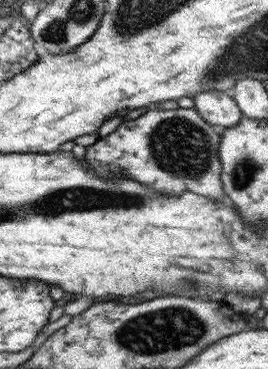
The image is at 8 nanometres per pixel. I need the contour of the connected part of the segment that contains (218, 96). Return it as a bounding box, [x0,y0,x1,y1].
[192,89,243,130]

